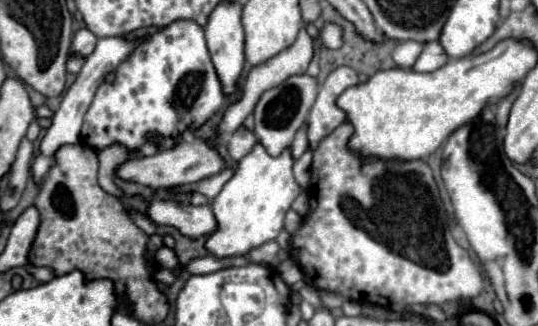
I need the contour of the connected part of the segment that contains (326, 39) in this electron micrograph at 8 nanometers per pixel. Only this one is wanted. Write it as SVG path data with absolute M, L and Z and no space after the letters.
M325 24L319 34L319 42L327 48L339 48L341 46L341 28L335 24Z

